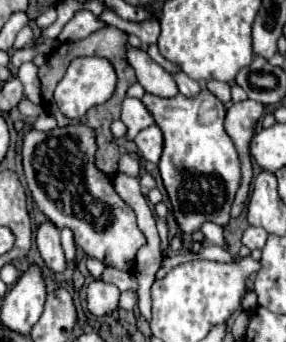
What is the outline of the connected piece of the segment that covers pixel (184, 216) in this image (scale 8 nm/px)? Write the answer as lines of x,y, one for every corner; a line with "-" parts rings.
205,87
197,97
179,93
177,97
163,99
145,93
141,101
151,111
165,137
159,171
181,237
191,237
207,221
227,227
231,221
229,211
241,183
241,167
233,141
223,129
225,105

